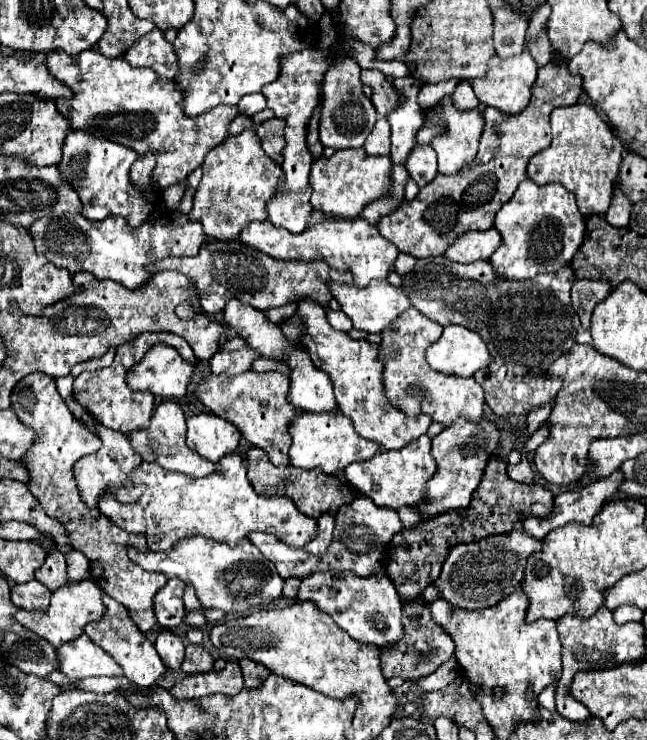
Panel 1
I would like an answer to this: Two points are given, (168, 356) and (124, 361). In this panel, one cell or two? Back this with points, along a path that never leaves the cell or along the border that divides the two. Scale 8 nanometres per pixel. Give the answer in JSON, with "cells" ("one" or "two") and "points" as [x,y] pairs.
{"cells":"two","points":[[132,388],[128,385],[127,374],[158,343],[165,343],[170,347],[174,347],[184,359],[195,363]]}

